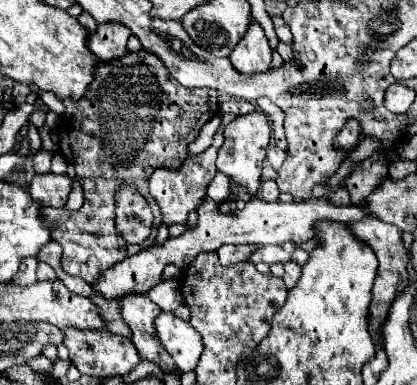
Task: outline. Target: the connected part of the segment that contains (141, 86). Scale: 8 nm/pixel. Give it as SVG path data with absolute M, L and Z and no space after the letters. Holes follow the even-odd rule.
M142 50L138 54L130 52L122 56L120 60L110 60L110 62L100 62L94 74L94 80L88 88L88 92L78 100L64 100L66 112L60 116L56 132L60 132L60 152L68 162L76 166L76 178L80 178L80 186L84 190L84 204L80 210L72 212L66 208L44 208L42 214L48 222L54 222L56 228L52 230L52 240L56 240L62 248L62 268L70 276L80 276L88 284L92 284L106 268L112 264L134 256L142 248L148 248L154 244L156 228L162 224L160 208L156 200L148 192L148 178L154 172L156 166L166 166L166 168L178 168L186 158L188 158L188 144L198 138L200 128L218 114L218 96L210 88L186 88L166 72L166 66L158 56ZM128 182L148 200L150 206L154 206L154 226L152 234L142 242L142 246L132 246L122 236L118 234L114 226L114 196L122 184Z

